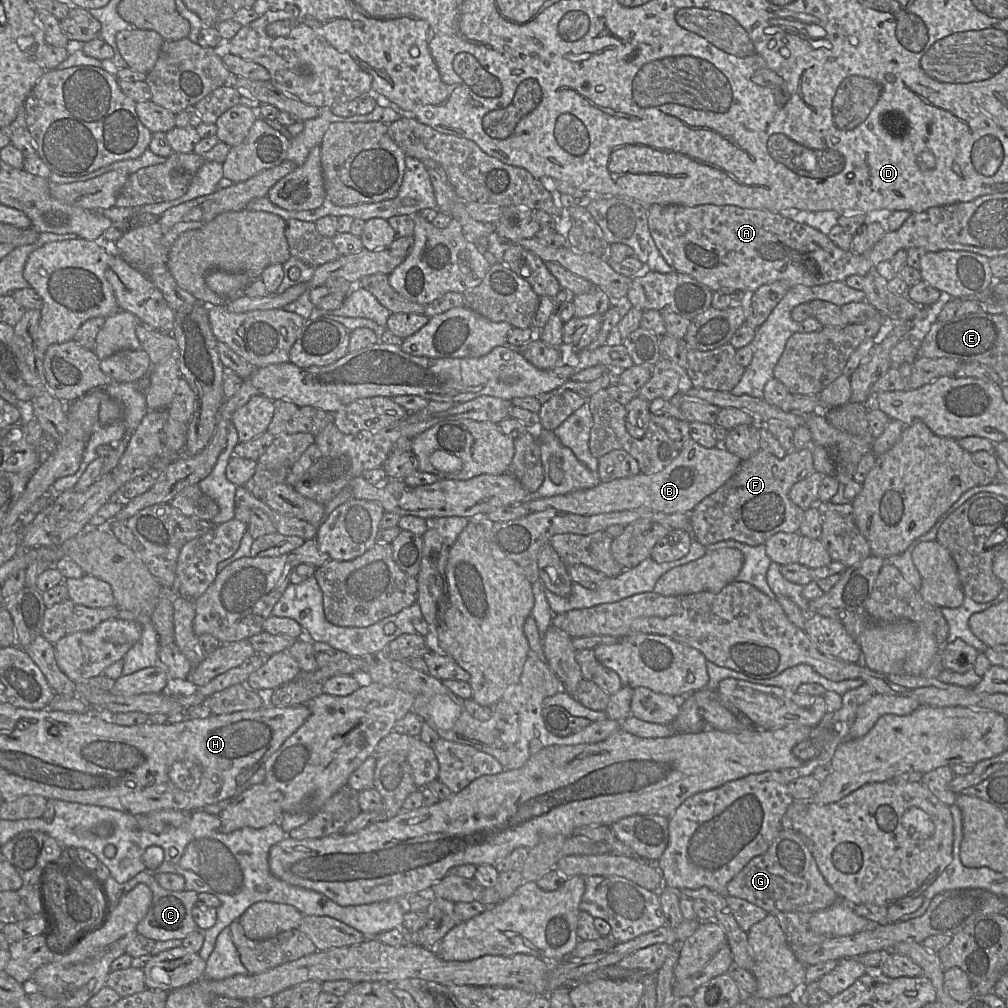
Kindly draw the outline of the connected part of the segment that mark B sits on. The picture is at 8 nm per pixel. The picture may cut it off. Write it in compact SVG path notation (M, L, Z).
M689 439L684 444L678 456L656 473L639 473L634 476L613 479L607 482L600 481L598 485L589 489L576 490L550 497L534 498L526 502L525 506L530 512L555 509L578 515L595 515L623 510L652 510L664 513L689 514L705 497L714 493L731 478L741 462L742 460L738 456L727 451L721 444L713 448L705 448L693 439Z

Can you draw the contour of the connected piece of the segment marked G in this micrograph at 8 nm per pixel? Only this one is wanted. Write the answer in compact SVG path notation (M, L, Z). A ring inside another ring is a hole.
M782 829L769 848L751 859L727 884L726 895L745 899L770 914L816 912L840 898L820 873L802 837L793 829Z

